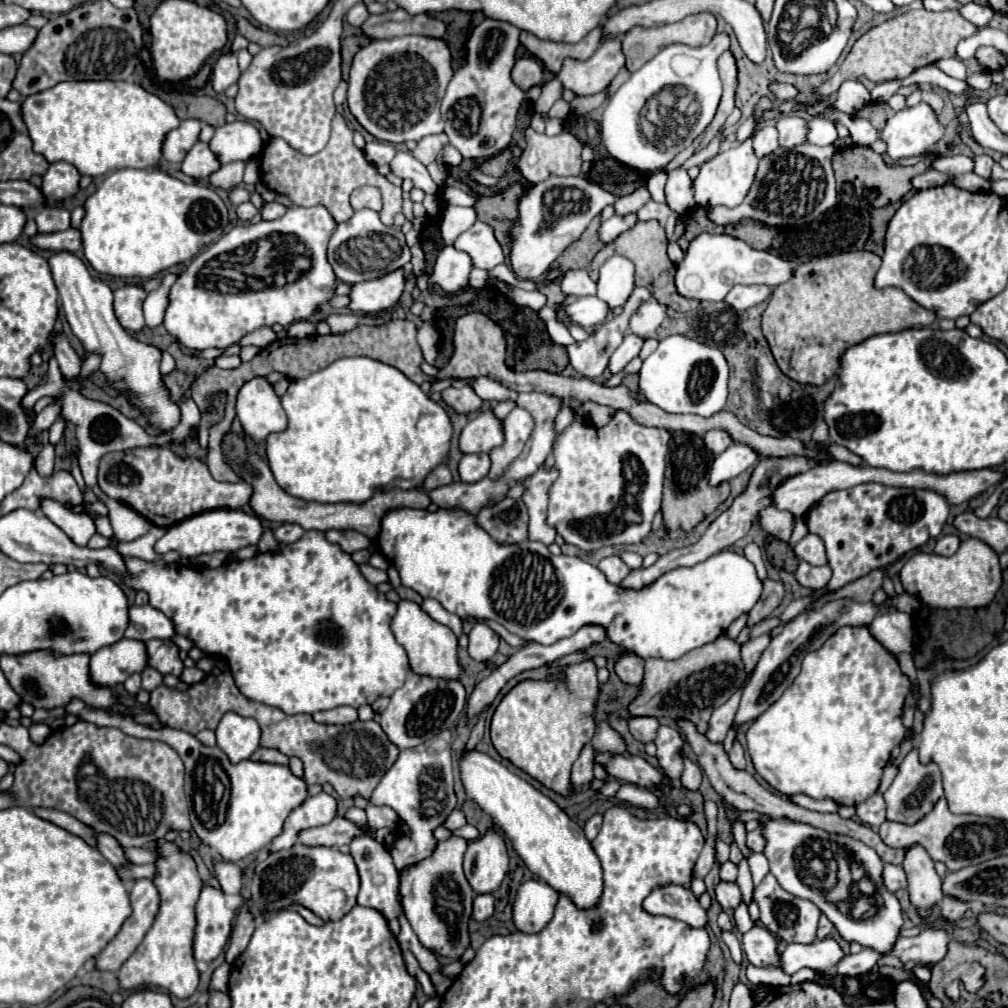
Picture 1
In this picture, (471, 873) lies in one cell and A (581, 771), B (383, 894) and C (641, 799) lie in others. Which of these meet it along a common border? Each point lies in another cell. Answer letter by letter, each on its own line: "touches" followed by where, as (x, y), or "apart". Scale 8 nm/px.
A: apart
B: apart
C: apart

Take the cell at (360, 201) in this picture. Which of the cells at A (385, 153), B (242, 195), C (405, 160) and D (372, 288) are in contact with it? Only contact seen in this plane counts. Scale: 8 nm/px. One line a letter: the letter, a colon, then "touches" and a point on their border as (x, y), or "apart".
A: apart
B: apart
C: apart
D: apart

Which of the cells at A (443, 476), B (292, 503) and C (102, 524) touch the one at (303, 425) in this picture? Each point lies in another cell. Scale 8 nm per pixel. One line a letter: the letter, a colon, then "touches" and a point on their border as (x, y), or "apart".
A: touches (430, 472)
B: touches (332, 502)
C: apart

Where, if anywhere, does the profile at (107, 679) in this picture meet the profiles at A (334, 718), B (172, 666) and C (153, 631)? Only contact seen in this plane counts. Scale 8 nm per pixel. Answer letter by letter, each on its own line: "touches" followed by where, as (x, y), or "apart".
A: apart
B: touches (147, 653)
C: touches (135, 638)

